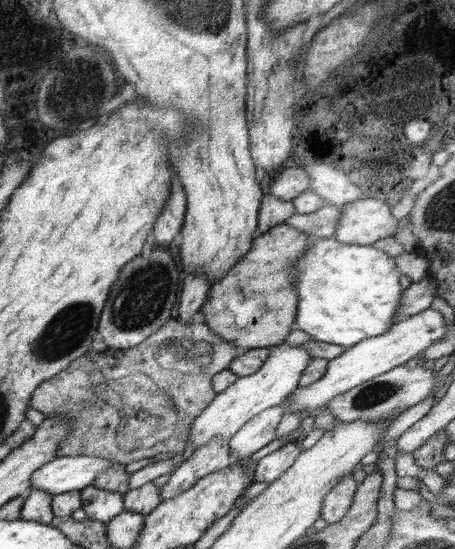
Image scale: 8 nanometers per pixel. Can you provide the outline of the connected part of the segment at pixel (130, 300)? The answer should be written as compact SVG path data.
M160 248L152 250L148 258L140 256L136 262L128 262L128 270L124 270L115 284L100 316L100 336L112 349L130 350L167 324L180 288L180 272L176 270L168 249Z

